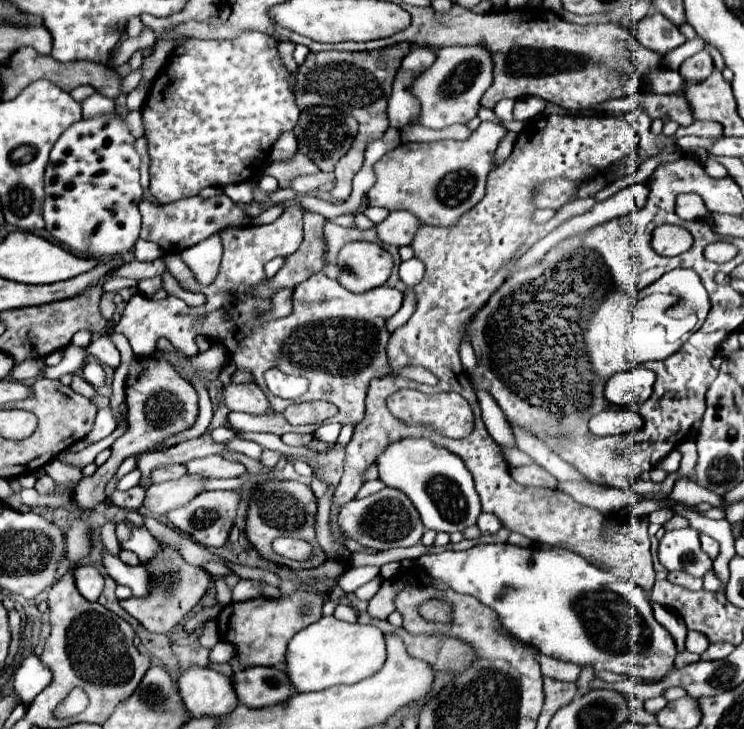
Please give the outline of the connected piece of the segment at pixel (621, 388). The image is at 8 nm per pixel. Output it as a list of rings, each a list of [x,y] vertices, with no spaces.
[[[643,366],[627,372],[617,372],[607,380],[605,398],[617,406],[643,404],[653,394],[653,384],[655,374]]]

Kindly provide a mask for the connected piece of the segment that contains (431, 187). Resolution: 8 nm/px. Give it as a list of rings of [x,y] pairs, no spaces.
[[[481,122],[469,140],[439,140],[427,144],[401,144],[387,152],[377,164],[377,180],[367,192],[369,206],[407,210],[431,226],[451,226],[461,214],[485,196],[487,174],[495,168],[495,150],[505,138],[505,126]]]

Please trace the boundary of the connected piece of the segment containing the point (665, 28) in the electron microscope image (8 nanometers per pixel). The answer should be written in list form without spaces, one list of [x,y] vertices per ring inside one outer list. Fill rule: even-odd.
[[[653,14],[649,18],[643,18],[637,24],[637,40],[641,42],[641,46],[661,56],[687,42],[687,38],[679,32],[679,28],[671,20],[663,18],[663,14]]]

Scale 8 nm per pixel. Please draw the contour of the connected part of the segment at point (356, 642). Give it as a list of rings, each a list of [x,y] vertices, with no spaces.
[[[323,616],[319,622],[309,624],[301,632],[297,632],[287,646],[285,656],[285,674],[295,692],[313,692],[313,690],[327,690],[339,684],[355,684],[363,678],[375,674],[385,662],[385,636],[377,626],[363,626],[363,624],[349,624],[341,622],[335,616]]]

